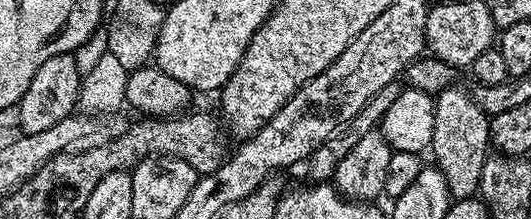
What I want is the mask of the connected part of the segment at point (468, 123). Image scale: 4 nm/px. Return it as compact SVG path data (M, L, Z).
M458 85L450 86L435 95L435 115L433 116L433 140L431 141L430 157L433 156L434 165L445 176L447 187L452 199L474 198L479 192L481 168L485 168L485 160L489 157L489 143L491 140L491 119L483 109L476 104L474 97Z

